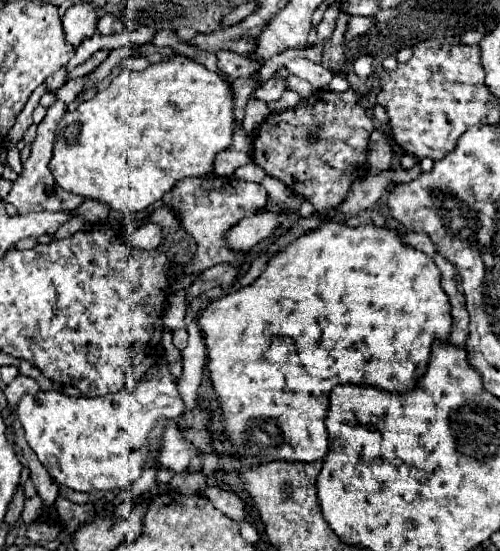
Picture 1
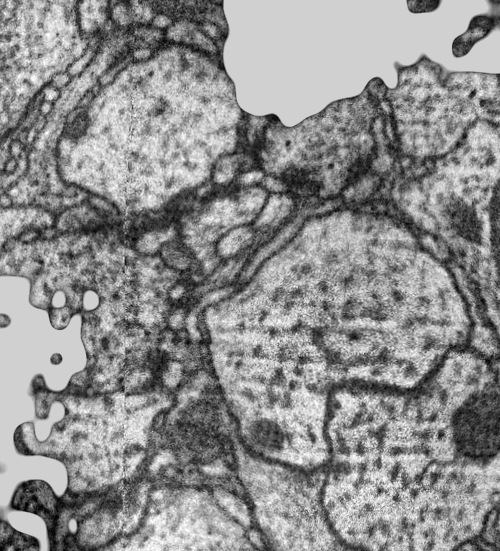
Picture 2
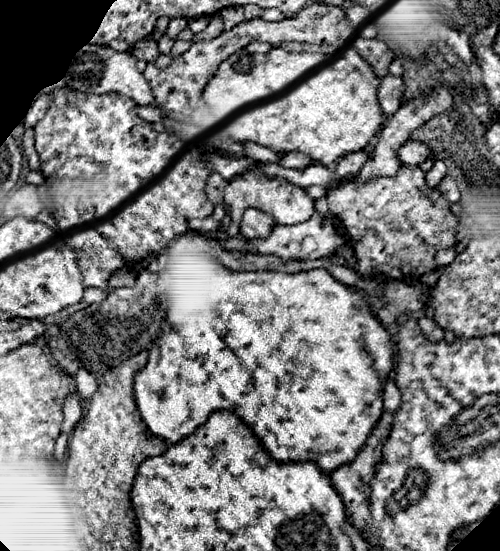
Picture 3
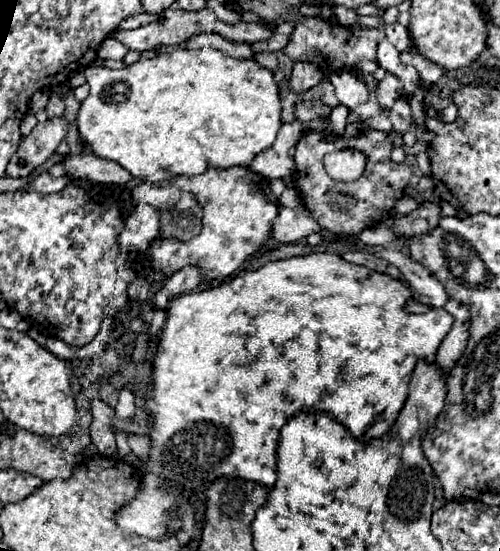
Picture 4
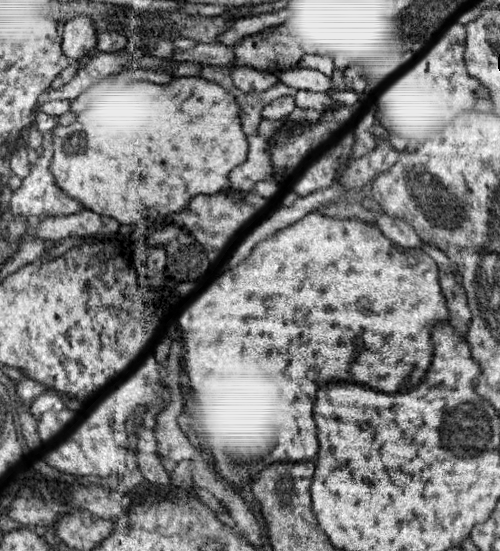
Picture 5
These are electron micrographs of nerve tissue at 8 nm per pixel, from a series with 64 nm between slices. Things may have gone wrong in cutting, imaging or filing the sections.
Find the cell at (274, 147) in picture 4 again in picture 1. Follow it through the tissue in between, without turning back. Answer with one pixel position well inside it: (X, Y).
(241, 153)

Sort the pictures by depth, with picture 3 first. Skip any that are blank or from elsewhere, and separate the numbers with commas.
3, 2, 1, 5, 4

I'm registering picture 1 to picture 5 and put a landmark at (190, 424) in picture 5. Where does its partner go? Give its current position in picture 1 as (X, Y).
(200, 426)

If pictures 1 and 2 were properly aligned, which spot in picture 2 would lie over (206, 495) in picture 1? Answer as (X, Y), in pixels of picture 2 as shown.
(204, 490)

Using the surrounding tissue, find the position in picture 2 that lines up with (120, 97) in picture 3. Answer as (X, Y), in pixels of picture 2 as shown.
(11, 242)

